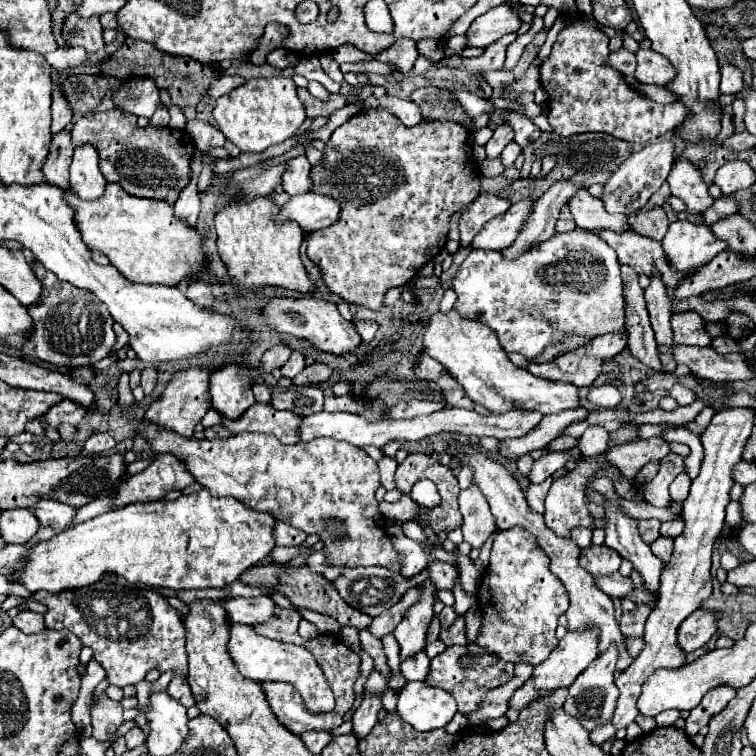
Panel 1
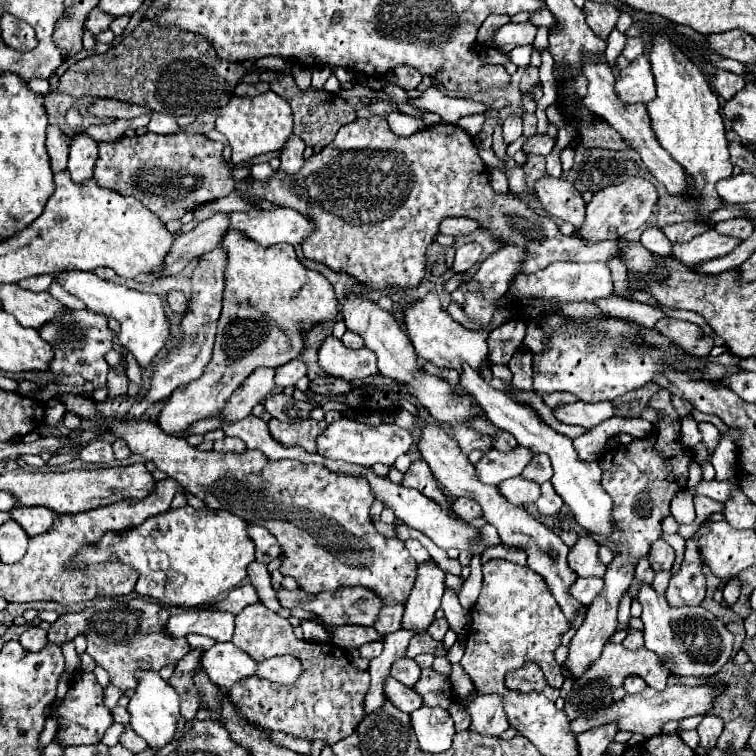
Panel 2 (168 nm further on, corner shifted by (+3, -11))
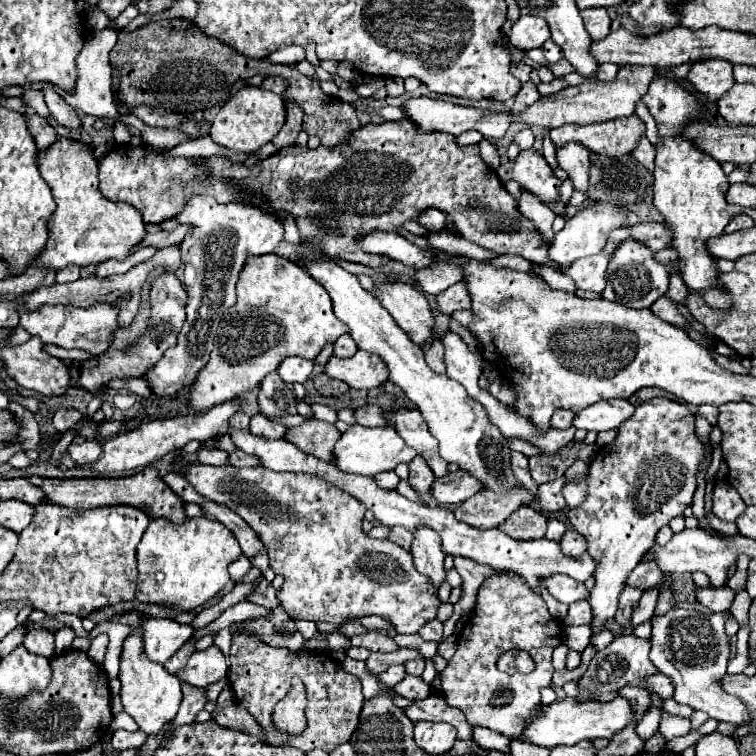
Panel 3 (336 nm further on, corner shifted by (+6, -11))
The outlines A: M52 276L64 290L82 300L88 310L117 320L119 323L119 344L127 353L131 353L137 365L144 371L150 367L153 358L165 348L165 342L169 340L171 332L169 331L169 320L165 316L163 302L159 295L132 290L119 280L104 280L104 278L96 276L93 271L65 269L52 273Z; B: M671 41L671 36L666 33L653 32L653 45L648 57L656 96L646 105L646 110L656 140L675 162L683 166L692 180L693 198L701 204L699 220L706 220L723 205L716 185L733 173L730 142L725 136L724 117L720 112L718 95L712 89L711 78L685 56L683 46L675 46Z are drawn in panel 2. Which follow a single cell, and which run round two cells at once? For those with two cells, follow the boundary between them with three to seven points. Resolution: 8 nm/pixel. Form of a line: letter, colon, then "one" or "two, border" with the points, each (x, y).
A: one
B: one

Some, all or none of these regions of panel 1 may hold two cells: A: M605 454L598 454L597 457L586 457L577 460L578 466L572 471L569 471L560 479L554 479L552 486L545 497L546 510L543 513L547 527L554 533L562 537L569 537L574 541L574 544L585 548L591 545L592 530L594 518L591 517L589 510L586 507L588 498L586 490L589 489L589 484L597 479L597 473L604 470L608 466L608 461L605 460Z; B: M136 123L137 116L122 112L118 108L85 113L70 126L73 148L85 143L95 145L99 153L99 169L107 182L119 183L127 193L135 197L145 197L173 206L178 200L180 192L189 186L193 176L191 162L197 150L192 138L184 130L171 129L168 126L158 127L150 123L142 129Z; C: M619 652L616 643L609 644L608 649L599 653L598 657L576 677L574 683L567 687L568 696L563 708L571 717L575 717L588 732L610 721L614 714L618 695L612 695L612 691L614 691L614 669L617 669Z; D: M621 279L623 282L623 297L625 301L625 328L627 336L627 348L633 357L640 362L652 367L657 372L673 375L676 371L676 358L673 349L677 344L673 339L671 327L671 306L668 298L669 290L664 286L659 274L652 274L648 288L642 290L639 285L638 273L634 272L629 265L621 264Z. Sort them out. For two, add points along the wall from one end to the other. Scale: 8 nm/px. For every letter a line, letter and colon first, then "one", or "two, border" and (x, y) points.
A: two, border (592, 528), (575, 526), (569, 532), (569, 537)
B: one
C: one
D: two, border (645, 291), (646, 312), (654, 333), (656, 352), (662, 371)

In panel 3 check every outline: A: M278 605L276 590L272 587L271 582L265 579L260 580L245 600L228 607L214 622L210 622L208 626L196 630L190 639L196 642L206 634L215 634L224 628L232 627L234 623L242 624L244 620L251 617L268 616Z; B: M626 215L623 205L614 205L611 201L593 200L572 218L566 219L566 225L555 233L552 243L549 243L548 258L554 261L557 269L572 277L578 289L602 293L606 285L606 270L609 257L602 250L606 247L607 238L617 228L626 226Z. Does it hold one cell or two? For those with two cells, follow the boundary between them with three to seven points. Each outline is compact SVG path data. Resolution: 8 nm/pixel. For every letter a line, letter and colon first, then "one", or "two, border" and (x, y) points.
A: two, border (245, 600), (258, 604), (271, 610)
B: two, border (601, 251), (576, 259), (562, 271)

